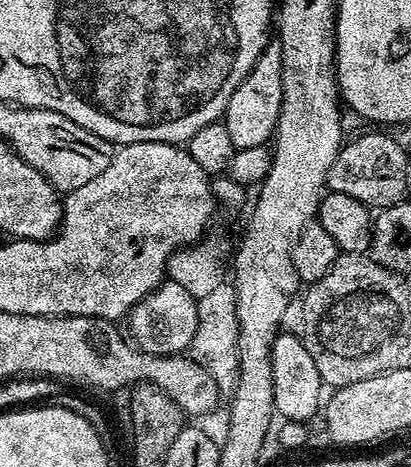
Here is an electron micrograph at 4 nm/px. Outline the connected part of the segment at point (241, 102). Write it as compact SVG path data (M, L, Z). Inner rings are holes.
M278 41L268 42L267 48L257 57L253 69L233 89L233 97L229 97L227 111L221 122L229 129L229 137L236 149L261 147L272 142L275 126L279 124L279 110L283 100L281 85L281 45Z

